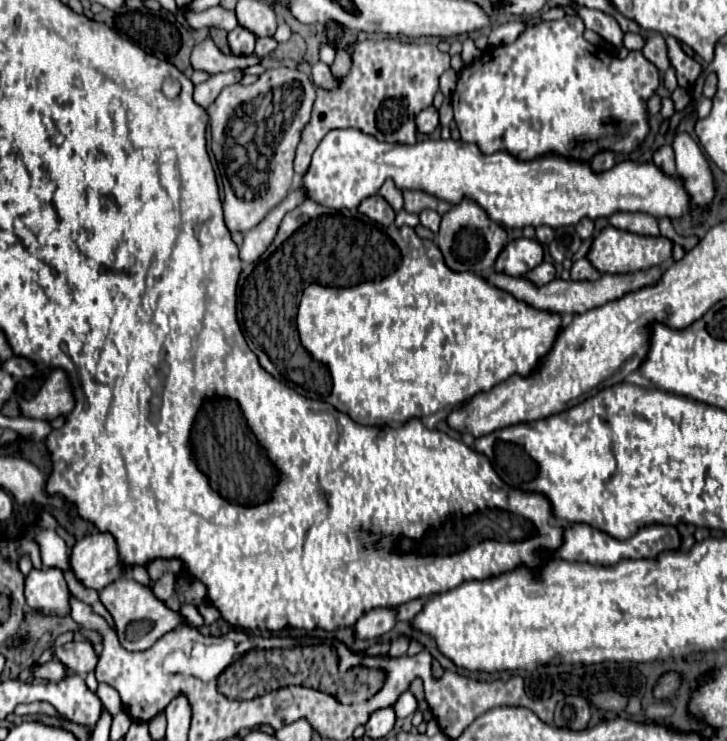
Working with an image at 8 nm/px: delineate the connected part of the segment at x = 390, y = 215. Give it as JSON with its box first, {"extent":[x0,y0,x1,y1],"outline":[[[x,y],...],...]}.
{"extent":[359,195,395,225],"outline":[[[373,195],[373,197],[367,197],[365,201],[361,201],[359,211],[365,213],[371,221],[377,221],[381,225],[391,225],[395,221],[395,211],[381,195]]]}

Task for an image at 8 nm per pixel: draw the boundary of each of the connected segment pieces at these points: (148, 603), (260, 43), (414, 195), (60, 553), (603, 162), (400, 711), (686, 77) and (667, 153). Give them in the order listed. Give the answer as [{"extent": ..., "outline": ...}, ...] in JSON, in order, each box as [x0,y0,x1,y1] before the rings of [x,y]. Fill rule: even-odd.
[{"extent":[99,577,185,651],"outline":[[[121,577],[121,579],[113,581],[113,583],[107,585],[99,595],[101,595],[103,605],[109,609],[109,613],[113,615],[113,619],[115,619],[115,623],[117,623],[117,635],[119,635],[121,645],[123,645],[125,649],[129,649],[129,651],[145,651],[145,649],[149,649],[157,639],[161,639],[165,633],[177,629],[179,625],[185,625],[185,617],[181,615],[181,611],[169,609],[161,599],[155,597],[153,587],[141,585],[141,583],[137,583],[135,579],[131,579],[131,577]],[[139,621],[151,621],[153,627],[151,627],[147,633],[137,631],[135,635],[129,635],[129,631],[127,631],[129,625],[139,623]]]},{"extent":[255,37,277,57],"outline":[[[263,37],[257,39],[257,47],[255,47],[255,55],[257,57],[267,57],[277,49],[277,41],[273,37]]]},{"extent":[403,191,449,213],"outline":[[[403,191],[403,199],[405,199],[405,211],[409,213],[421,213],[423,209],[437,209],[443,213],[449,211],[449,203],[441,201],[429,193],[421,193],[421,191]]]},{"extent":[37,529,71,571],"outline":[[[41,529],[37,533],[37,543],[41,547],[41,557],[43,557],[45,567],[55,565],[55,567],[61,567],[63,571],[71,571],[69,569],[69,547],[55,531]]]},{"extent":[591,151,615,171],"outline":[[[601,151],[601,153],[597,153],[593,159],[591,159],[591,167],[593,167],[593,171],[607,171],[607,169],[611,169],[615,165],[615,153],[613,151]]]},{"extent":[393,691,417,719],"outline":[[[405,691],[405,693],[397,699],[397,703],[393,705],[393,709],[395,709],[397,717],[401,717],[401,719],[413,715],[415,709],[417,709],[417,699],[415,699],[415,695],[413,695],[411,691]]]},{"extent":[665,35,703,91],"outline":[[[667,35],[665,43],[667,43],[667,53],[669,53],[669,63],[675,69],[679,87],[691,91],[695,81],[703,75],[703,67],[693,57],[683,53],[683,49],[681,49],[681,45],[679,45],[679,41],[675,37]]]},{"extent":[653,143,675,175],"outline":[[[665,143],[663,147],[659,147],[655,153],[653,153],[653,163],[657,167],[661,167],[665,173],[673,175],[675,173],[675,159],[673,159],[673,149],[669,143]]]}]

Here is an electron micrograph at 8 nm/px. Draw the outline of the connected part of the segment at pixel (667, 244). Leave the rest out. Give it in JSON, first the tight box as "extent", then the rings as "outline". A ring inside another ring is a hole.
{"extent":[587,227,673,273],"outline":[[[605,227],[593,241],[587,259],[601,273],[635,273],[641,269],[651,269],[673,259],[673,241],[667,237],[647,237],[631,231],[621,231],[615,227]]]}

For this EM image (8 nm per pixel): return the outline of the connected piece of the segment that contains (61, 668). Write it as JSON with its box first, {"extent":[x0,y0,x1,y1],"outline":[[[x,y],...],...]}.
{"extent":[35,661,69,683],"outline":[[[49,661],[49,663],[45,663],[45,665],[41,665],[41,667],[35,669],[35,677],[59,683],[65,677],[69,677],[69,669],[65,669],[65,665],[61,665],[61,661],[57,661],[57,663]]]}

